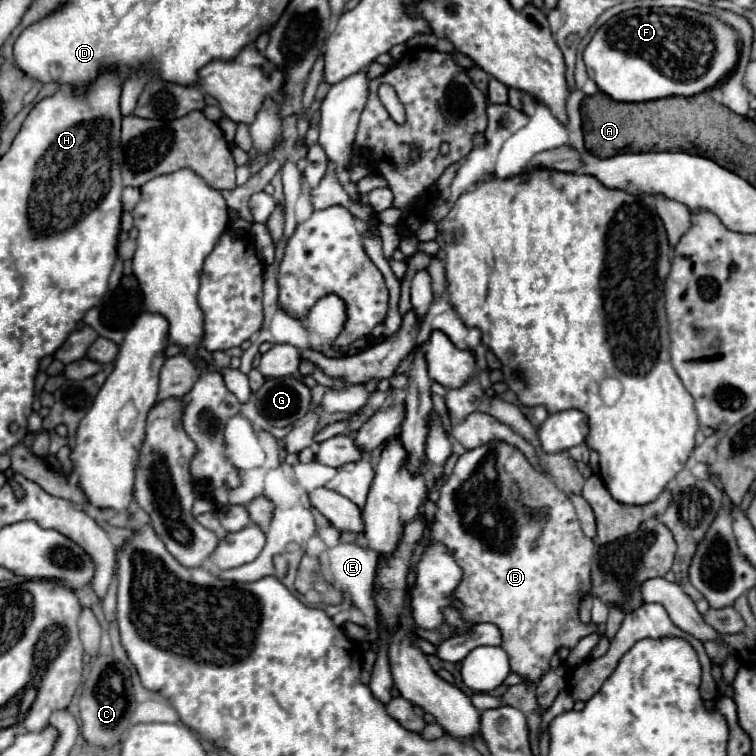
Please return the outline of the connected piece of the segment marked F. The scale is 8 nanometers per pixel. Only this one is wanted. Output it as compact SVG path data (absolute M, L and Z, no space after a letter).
M633 8L603 24L583 52L589 78L617 102L647 102L665 96L695 96L715 86L737 64L737 34L717 18L683 8Z

